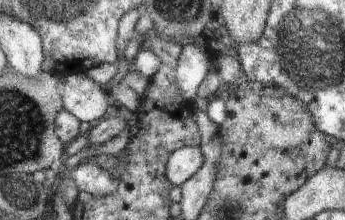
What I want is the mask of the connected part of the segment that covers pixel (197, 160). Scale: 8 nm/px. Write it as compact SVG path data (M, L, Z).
M184 146L174 150L169 157L169 165L166 166L166 175L174 186L181 187L204 164L204 156L199 147Z

